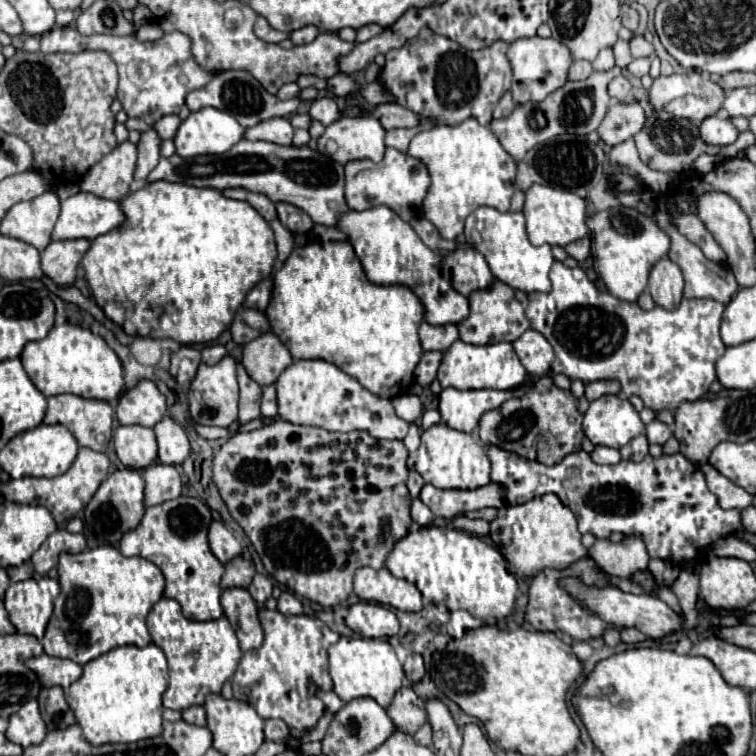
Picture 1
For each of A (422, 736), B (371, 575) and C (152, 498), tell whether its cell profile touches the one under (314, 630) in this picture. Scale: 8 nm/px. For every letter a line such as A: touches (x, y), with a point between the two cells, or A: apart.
A: apart
B: apart
C: apart

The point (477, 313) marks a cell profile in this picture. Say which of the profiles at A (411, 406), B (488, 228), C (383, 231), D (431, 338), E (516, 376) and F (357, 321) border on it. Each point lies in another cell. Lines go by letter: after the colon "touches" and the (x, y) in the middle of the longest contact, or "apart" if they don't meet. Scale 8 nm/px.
A: apart
B: touches (512, 287)
C: touches (468, 311)
D: touches (458, 331)
E: touches (484, 344)
F: apart

